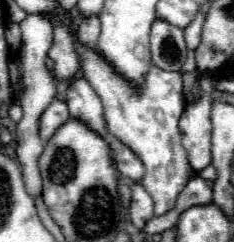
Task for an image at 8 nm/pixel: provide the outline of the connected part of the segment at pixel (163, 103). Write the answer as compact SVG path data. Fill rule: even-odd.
M75 35L75 53L83 71L83 77L89 81L89 85L95 89L103 103L103 115L107 123L107 131L123 141L129 149L135 151L135 155L145 165L145 175L141 185L149 191L149 195L155 201L155 215L163 215L175 207L177 195L183 191L187 181L193 175L193 169L187 161L187 151L181 143L179 133L179 117L183 115L183 109L187 107L185 95L183 95L183 77L181 73L163 71L155 65L147 71L147 77L143 79L143 89L135 93L103 57L99 57L99 51L95 47L83 45Z

